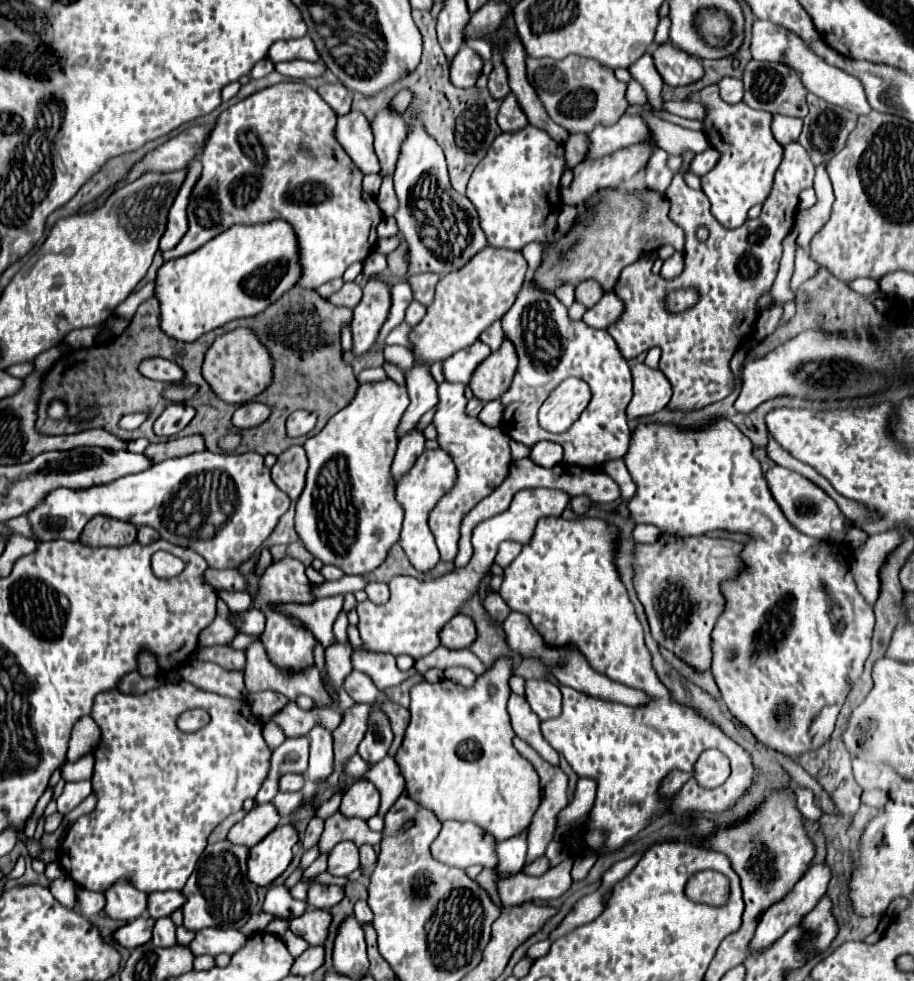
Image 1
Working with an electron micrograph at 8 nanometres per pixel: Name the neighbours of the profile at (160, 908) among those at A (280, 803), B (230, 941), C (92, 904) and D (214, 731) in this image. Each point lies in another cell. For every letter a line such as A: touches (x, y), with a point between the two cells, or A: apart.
A: apart
B: apart
C: apart
D: touches (164, 891)

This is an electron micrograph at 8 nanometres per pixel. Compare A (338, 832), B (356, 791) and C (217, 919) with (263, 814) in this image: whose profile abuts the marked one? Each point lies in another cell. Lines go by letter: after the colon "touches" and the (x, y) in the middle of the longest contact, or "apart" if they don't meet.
A: apart
B: apart
C: touches (237, 844)

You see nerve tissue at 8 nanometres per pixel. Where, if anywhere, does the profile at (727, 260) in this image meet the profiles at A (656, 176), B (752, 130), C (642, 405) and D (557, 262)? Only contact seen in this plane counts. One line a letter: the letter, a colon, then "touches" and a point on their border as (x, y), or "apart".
A: touches (670, 184)
B: touches (715, 217)
C: touches (668, 383)
D: touches (675, 221)

